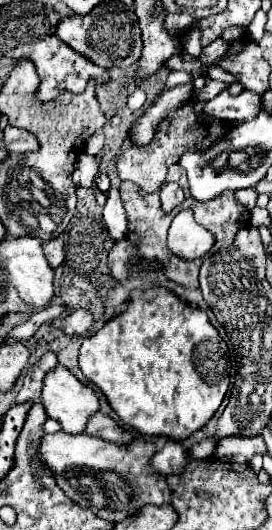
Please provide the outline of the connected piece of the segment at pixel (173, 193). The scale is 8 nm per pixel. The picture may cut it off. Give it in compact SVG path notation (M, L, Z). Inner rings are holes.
M165 186L161 190L161 206L165 212L171 212L175 206L179 206L183 202L183 190L179 186Z

